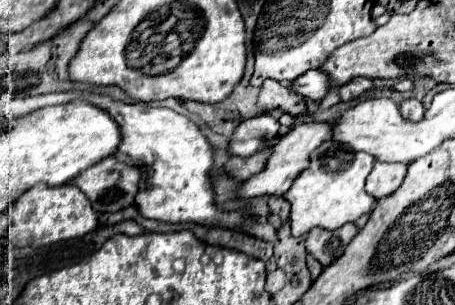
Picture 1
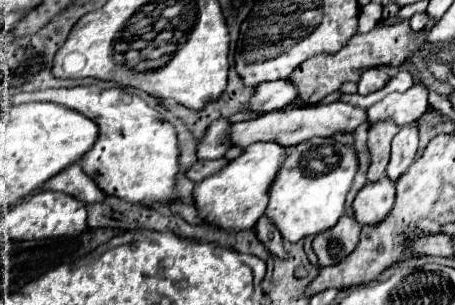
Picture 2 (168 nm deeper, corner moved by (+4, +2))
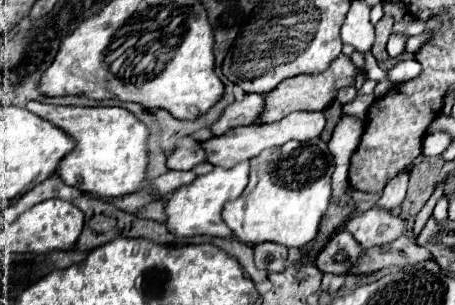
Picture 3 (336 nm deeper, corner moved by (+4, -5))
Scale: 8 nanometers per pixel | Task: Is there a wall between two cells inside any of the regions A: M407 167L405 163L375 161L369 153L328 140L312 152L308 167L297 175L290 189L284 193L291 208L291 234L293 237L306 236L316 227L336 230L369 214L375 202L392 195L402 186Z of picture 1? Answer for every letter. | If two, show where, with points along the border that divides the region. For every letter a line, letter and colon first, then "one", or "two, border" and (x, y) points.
A: two, border (375, 161), (364, 182), (364, 189), (375, 201)

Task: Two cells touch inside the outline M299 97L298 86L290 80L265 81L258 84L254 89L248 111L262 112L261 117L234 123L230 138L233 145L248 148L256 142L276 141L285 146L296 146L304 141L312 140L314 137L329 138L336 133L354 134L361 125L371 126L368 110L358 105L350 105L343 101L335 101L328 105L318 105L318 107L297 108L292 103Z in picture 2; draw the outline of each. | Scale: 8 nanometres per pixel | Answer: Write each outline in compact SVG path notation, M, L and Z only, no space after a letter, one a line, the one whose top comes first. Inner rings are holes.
M290 80L265 81L254 89L248 111L269 112L291 106L299 97L298 86Z
M335 101L328 105L318 105L318 107L297 108L295 106L283 107L275 111L265 112L261 117L234 123L230 138L233 145L248 148L256 142L276 141L285 146L296 146L304 141L312 140L314 137L329 138L336 133L354 134L361 125L371 126L368 110L358 105L350 105L343 101Z

